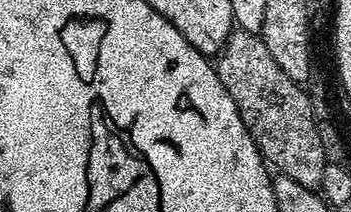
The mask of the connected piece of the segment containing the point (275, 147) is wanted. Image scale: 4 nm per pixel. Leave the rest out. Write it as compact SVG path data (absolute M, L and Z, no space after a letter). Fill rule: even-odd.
M232 29L217 55L217 69L221 84L233 96L233 104L237 104L237 112L253 136L263 161L274 169L276 166L280 175L291 177L300 185L318 188L328 159L316 123L304 124L303 118L315 109L315 104L302 85L281 72L281 64L273 60L273 52L269 52L262 37Z

